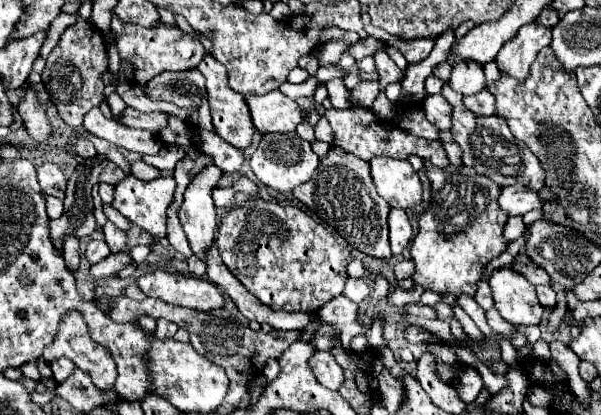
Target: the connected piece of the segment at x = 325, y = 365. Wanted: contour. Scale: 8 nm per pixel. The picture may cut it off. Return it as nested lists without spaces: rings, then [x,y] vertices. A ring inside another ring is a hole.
[[[316,351],[310,357],[310,369],[318,383],[322,383],[326,389],[338,389],[344,381],[342,367],[328,355],[328,351]]]

